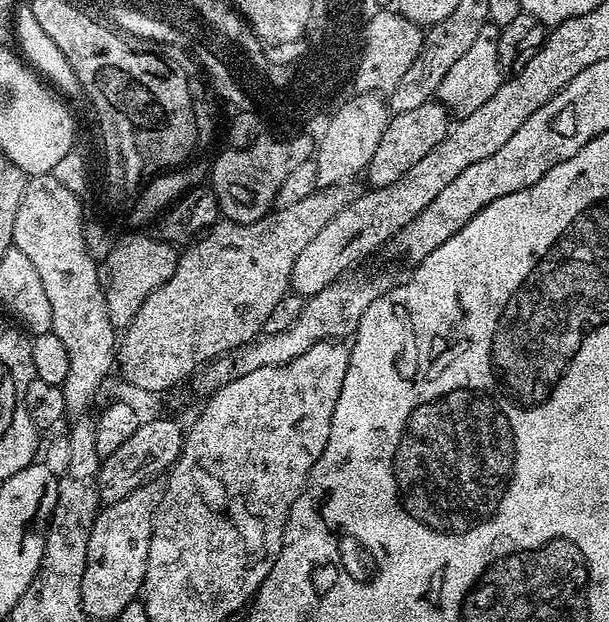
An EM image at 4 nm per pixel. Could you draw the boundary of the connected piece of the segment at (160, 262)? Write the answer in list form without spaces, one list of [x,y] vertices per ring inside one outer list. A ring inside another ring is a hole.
[[[156,235],[149,236],[125,236],[116,241],[111,254],[103,261],[103,271],[100,273],[101,288],[105,292],[107,302],[107,318],[111,318],[111,326],[114,330],[124,330],[139,314],[143,302],[171,274],[175,274],[175,266],[179,252],[172,244],[165,240],[158,240]]]

